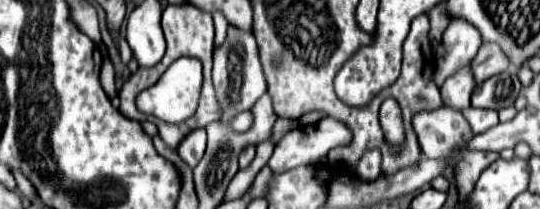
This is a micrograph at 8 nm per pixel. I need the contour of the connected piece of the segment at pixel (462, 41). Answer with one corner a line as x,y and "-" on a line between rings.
451,19
441,43
445,53
437,57
437,69
433,73
433,83
437,87
473,61
473,55
477,55
477,49
481,47
481,35
477,35
473,25
461,23
461,19

